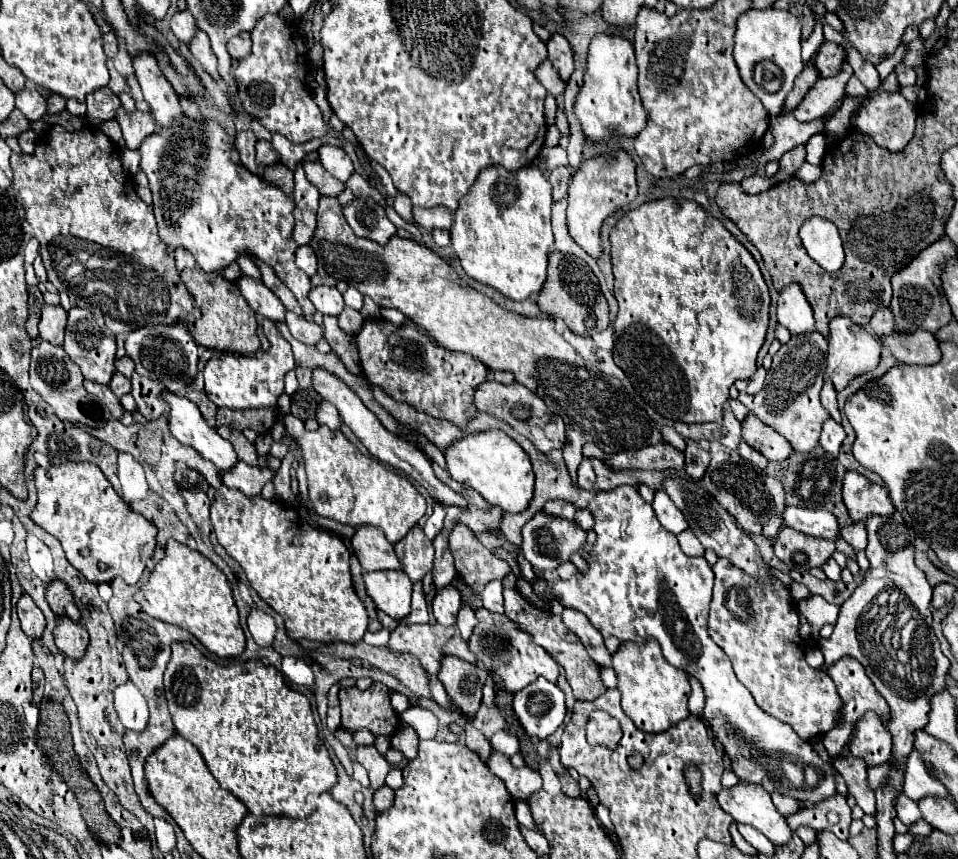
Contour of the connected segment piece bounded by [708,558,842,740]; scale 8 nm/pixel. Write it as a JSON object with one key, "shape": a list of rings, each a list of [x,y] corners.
{"shape":[[[718,558],[712,570],[716,578],[708,634],[730,658],[738,680],[752,692],[758,706],[780,722],[790,724],[802,740],[830,732],[840,722],[842,698],[830,676],[808,666],[804,658],[808,640],[800,636],[798,614],[788,586],[780,580],[758,580],[734,568],[726,558]]]}

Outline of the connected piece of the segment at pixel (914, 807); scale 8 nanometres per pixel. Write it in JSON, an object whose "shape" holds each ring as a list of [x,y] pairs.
{"shape":[[[898,796],[898,808],[896,808],[896,812],[898,812],[898,818],[906,824],[906,826],[910,826],[910,824],[916,824],[918,820],[922,820],[922,816],[920,816],[920,810],[918,810],[918,804],[914,802],[914,800],[910,800],[908,796]]]}

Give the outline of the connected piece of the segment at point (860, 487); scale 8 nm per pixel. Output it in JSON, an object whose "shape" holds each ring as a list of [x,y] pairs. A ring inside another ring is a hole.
{"shape":[[[846,472],[842,486],[842,500],[854,522],[866,520],[872,514],[894,514],[888,490],[856,472]]]}

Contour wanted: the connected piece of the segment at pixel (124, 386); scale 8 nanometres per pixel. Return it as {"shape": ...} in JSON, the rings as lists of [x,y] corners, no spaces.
{"shape":[[[114,372],[114,376],[112,376],[112,380],[110,380],[110,390],[118,396],[118,398],[122,398],[124,394],[128,394],[130,392],[130,380],[124,376],[124,374],[120,374],[120,372]]]}

